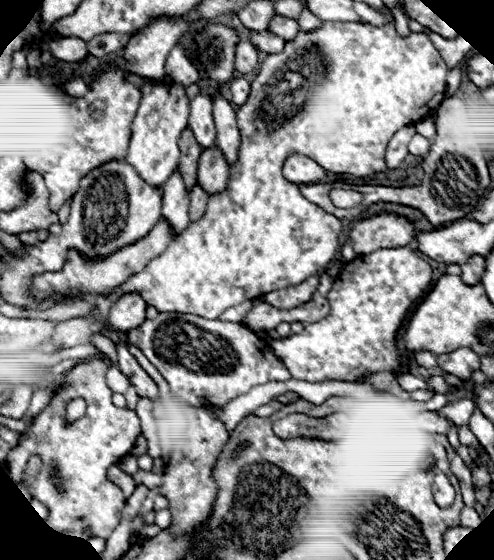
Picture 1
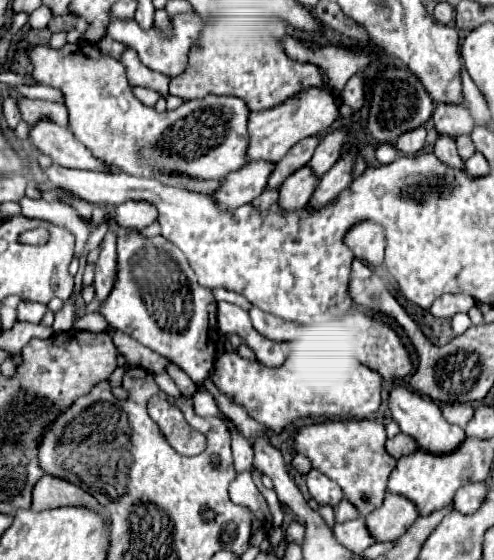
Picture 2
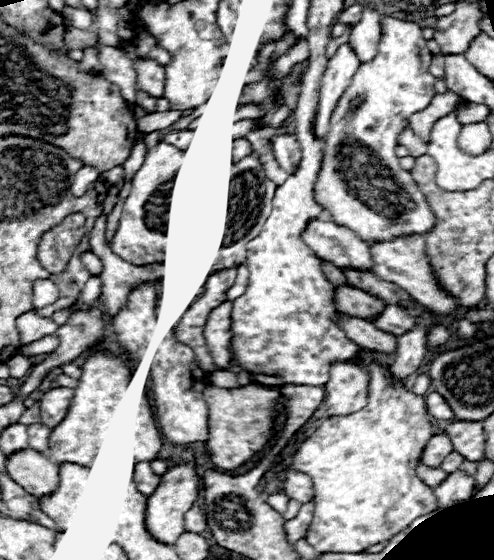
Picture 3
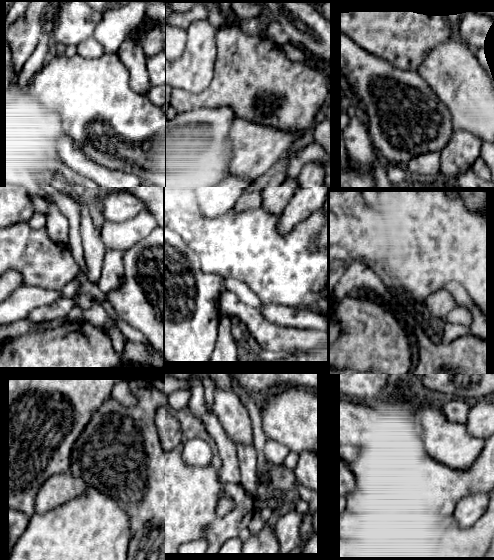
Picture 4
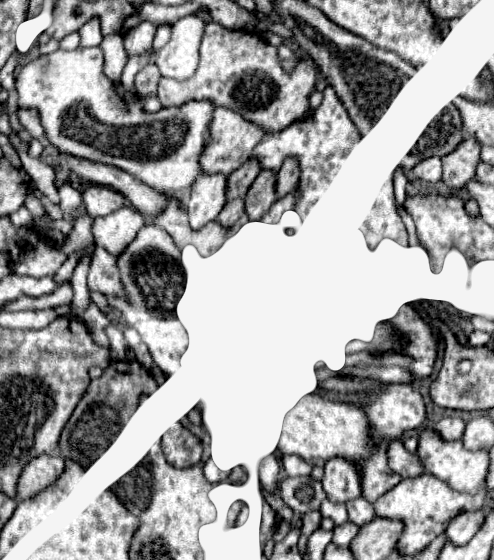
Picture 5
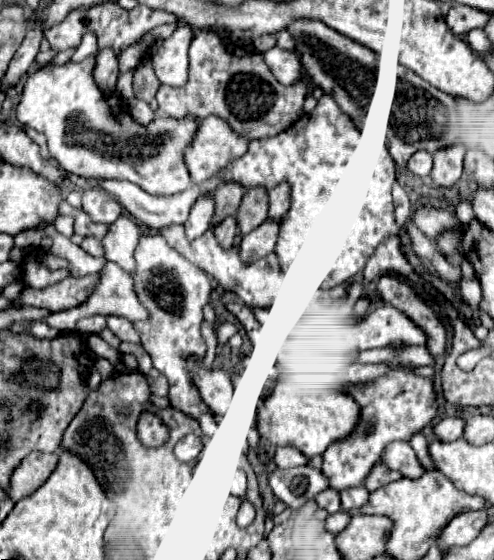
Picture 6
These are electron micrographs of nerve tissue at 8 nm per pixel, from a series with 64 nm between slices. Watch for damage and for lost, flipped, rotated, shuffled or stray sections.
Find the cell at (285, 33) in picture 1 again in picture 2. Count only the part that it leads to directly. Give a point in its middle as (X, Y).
(466, 149)

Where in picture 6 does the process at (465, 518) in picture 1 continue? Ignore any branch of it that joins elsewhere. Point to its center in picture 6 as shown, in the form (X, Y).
(259, 559)

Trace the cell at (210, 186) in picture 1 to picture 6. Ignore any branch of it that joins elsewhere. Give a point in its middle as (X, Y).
(253, 211)

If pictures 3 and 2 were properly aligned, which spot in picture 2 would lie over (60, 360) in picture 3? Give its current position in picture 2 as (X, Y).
(280, 469)

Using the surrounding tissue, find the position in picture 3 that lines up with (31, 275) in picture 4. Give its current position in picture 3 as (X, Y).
(180, 73)

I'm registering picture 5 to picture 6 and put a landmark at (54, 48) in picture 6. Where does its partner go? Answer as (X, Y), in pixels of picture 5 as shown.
(53, 43)

